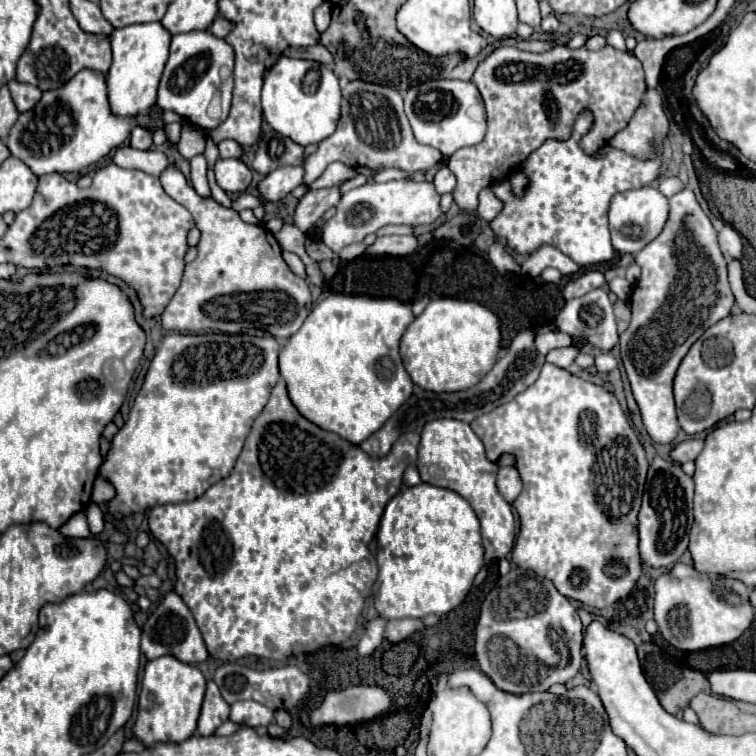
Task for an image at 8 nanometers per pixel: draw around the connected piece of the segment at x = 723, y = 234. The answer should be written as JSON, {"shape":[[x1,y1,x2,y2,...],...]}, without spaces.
{"shape":[[728,223,718,231,718,245,724,253,726,259,740,259,742,257,742,243,740,243,740,235,736,229,732,229]]}

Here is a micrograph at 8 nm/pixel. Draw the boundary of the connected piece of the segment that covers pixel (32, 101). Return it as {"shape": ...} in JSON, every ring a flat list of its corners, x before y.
{"shape":[[10,81,8,87,10,87,12,99,14,99,14,103,16,103,20,113,30,111,40,101,40,97,42,97,42,91,38,87,32,87,32,85,26,85,26,83]]}

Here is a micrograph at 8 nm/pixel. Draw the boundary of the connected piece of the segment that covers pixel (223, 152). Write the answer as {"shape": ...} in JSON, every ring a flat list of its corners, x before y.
{"shape":[[224,141,224,143,218,143,218,149,220,149,220,157,230,157,230,159,240,159,244,149,240,143,236,141]]}

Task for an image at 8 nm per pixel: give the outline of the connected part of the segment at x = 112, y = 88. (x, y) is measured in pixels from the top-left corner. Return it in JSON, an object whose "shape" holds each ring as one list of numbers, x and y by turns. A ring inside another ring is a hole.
{"shape":[[142,23,114,29,112,35,112,67,108,71,108,103,118,117,150,115,156,103,156,89,168,59,170,35,160,23]]}

